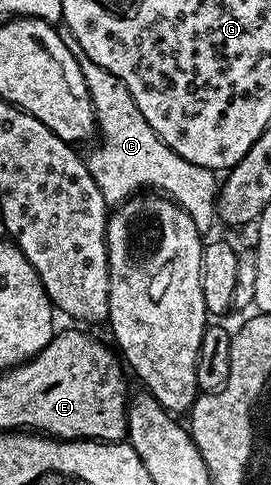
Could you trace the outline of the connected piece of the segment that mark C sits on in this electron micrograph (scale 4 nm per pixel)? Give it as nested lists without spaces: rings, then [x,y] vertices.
[[[62,32],[61,38],[63,43],[67,43],[71,55],[78,57],[77,62],[83,71],[87,91],[91,95],[95,127],[99,135],[101,131],[101,149],[91,150],[89,157],[87,153],[87,164],[91,179],[95,179],[99,191],[103,191],[105,202],[120,203],[146,187],[156,187],[172,195],[173,199],[188,211],[198,233],[208,234],[207,231],[215,225],[219,188],[218,178],[213,178],[216,177],[214,170],[199,167],[198,164],[183,159],[171,147],[167,147],[147,123],[147,119],[143,119],[131,91],[127,91],[125,84],[115,75],[111,75],[111,71],[99,67],[99,63],[82,55],[79,43],[72,33]]]

